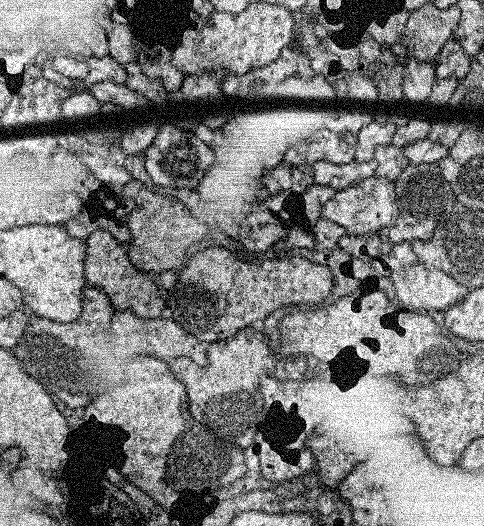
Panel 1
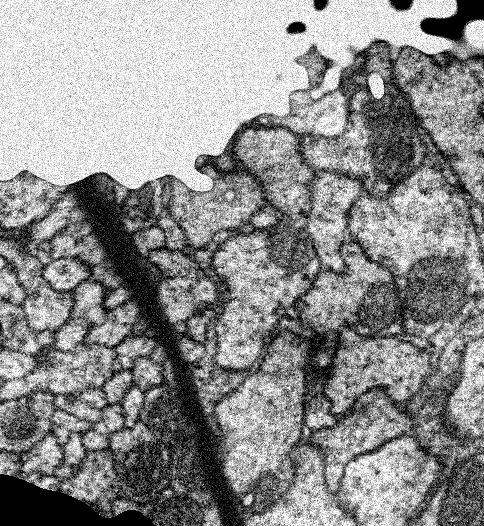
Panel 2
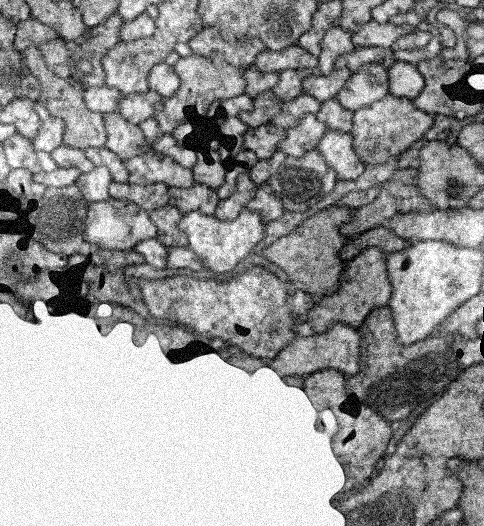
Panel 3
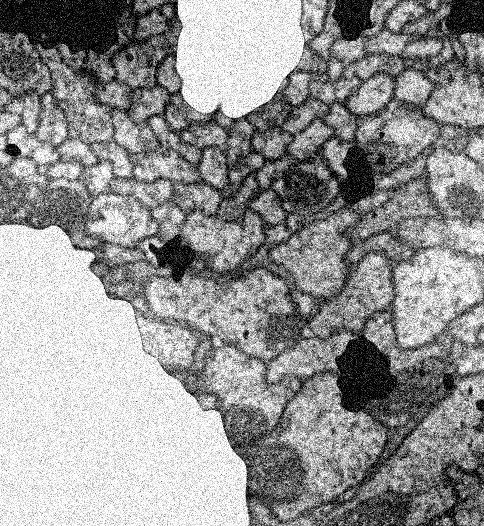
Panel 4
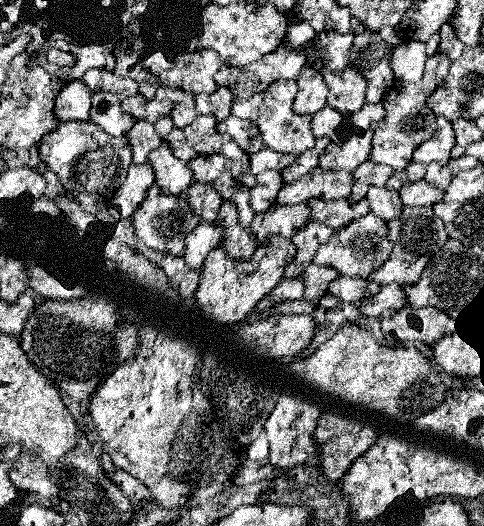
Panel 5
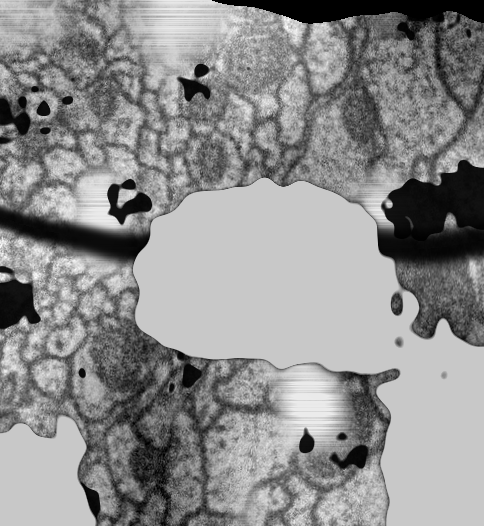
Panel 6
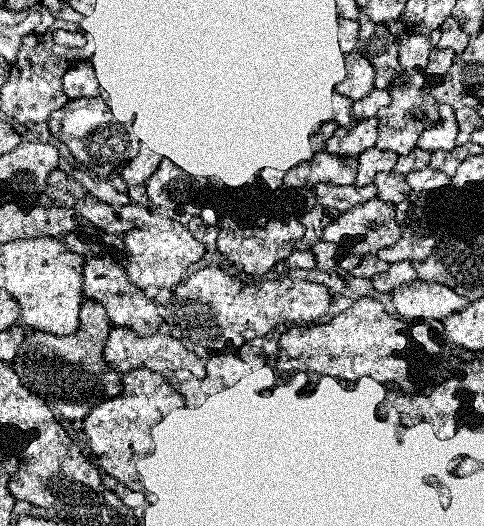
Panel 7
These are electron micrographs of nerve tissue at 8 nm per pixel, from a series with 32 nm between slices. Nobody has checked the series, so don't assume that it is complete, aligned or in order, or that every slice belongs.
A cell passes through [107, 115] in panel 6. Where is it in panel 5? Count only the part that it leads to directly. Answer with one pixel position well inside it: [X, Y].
[407, 123]

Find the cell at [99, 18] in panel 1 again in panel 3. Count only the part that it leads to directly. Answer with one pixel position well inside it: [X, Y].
[356, 10]

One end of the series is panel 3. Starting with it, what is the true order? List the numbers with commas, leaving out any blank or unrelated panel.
3, 4, 2, 1, 7, 5, 6

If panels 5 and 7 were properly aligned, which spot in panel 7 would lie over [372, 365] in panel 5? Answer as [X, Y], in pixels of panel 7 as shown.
[384, 337]

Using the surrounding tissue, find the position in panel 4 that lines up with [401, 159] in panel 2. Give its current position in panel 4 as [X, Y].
[391, 406]

